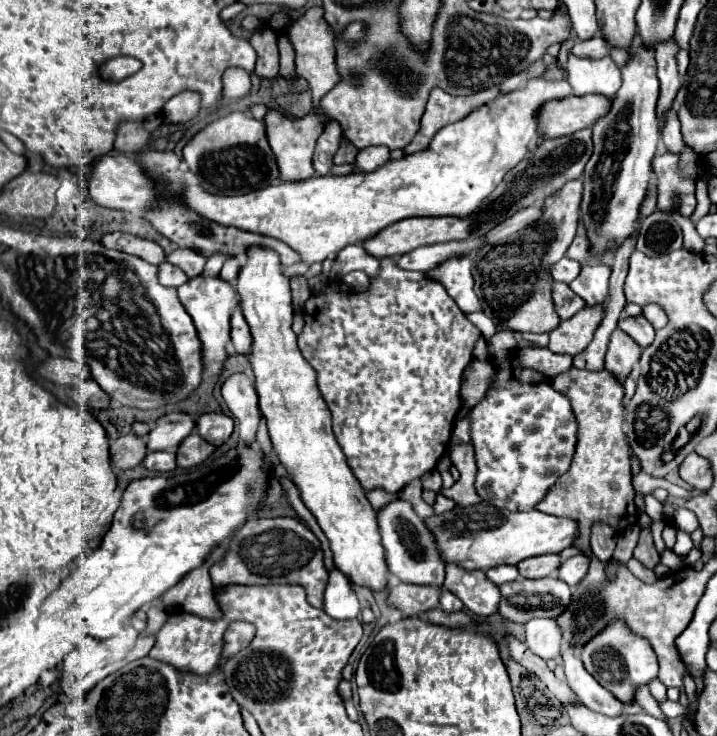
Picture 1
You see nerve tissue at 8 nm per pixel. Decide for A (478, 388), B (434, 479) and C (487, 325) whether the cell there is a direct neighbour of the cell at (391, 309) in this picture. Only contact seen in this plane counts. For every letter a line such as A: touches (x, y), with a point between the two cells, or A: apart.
A: touches (462, 381)
B: touches (427, 472)
C: touches (473, 324)

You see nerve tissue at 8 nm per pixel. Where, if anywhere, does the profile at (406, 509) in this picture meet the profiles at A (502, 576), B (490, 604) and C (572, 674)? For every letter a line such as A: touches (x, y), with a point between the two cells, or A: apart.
A: apart
B: touches (444, 576)
C: apart

